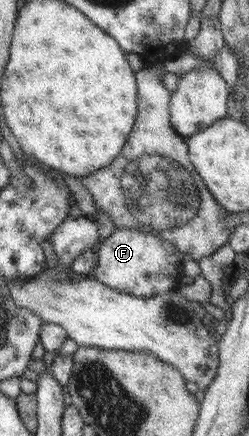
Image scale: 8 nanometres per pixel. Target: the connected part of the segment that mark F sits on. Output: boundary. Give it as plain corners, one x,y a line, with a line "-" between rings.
117,228
96,251
93,279
113,291
149,298
176,289
182,276
181,267
180,253
171,242
137,228

